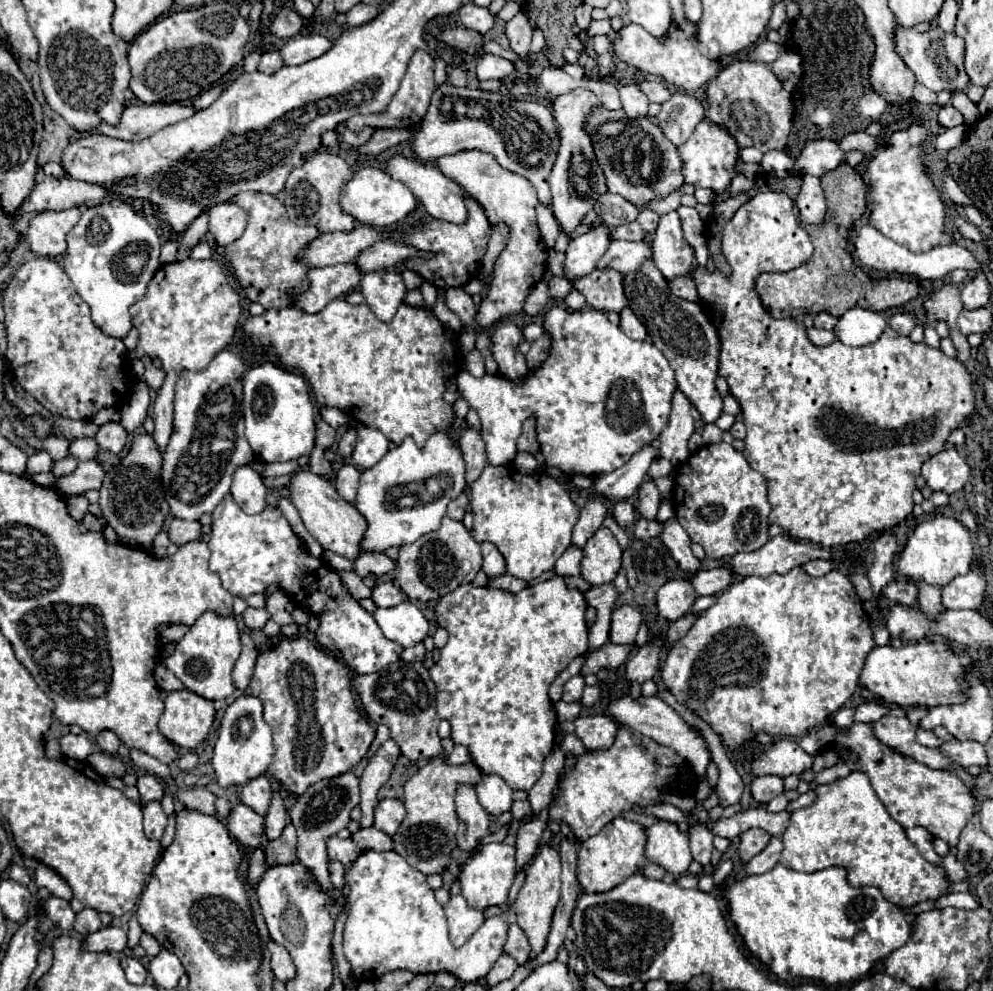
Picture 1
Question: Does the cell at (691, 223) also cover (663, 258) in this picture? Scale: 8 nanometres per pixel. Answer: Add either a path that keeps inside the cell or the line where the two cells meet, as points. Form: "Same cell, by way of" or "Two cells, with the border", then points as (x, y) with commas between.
Two cells, with the border (677, 211), (681, 219), (684, 237), (694, 248), (697, 259), (696, 265)

